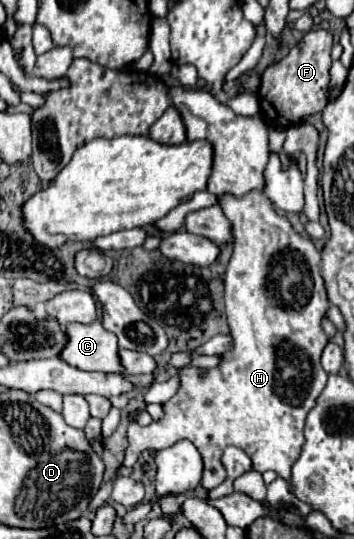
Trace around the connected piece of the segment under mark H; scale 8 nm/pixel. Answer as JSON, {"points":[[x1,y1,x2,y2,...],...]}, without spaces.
{"points":[[249,192,243,198,223,196,219,204,231,222,235,236,233,256,225,270,225,308,233,336,233,348,223,354,223,360,217,368,205,370,205,376,201,376,199,368,181,368,181,388,171,400,163,404,165,416,161,420,153,420,143,428,137,422,129,424,129,446,115,478,131,476,133,464,143,450,157,452,177,444,179,440,189,440,203,458,201,484,208,490,220,485,227,477,221,456,229,444,241,446,247,452,253,462,251,470,273,470,277,476,289,482,291,490,295,490,291,486,291,468,299,458,301,444,305,442,305,416,315,406,315,400,327,382,327,374,319,364,319,356,329,340,325,338,325,332,319,324,329,306,323,278,317,268,321,254,315,250,309,238,293,232,287,216,277,214,263,192]]}

